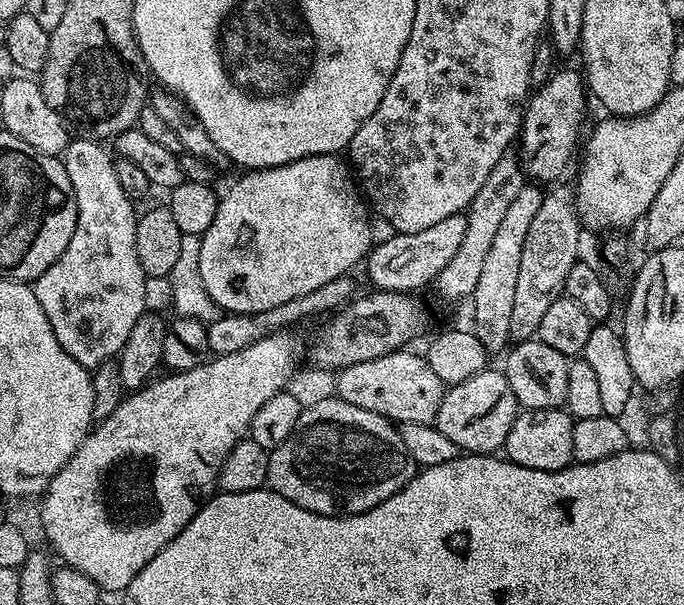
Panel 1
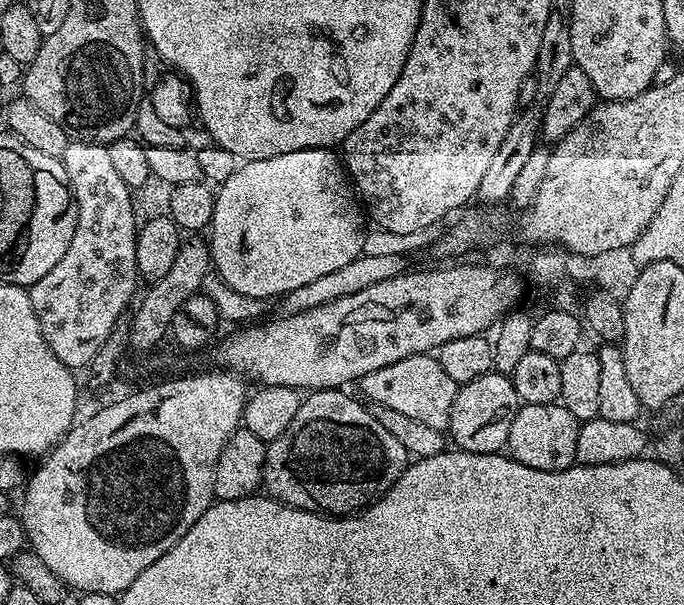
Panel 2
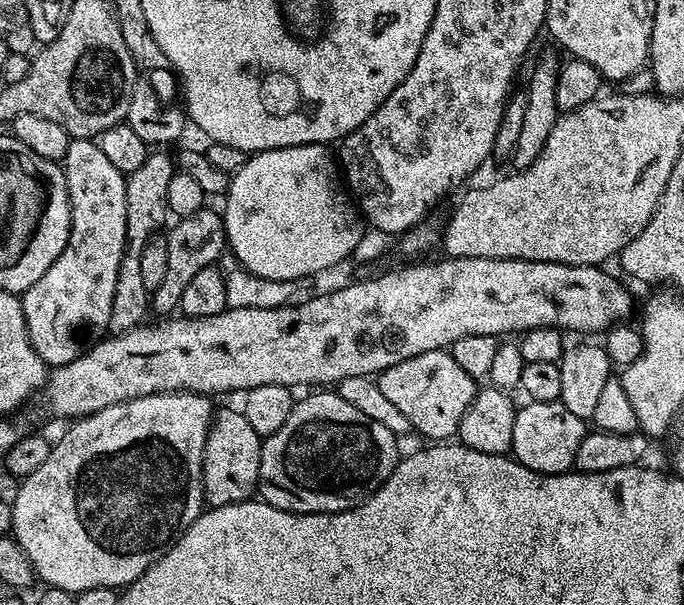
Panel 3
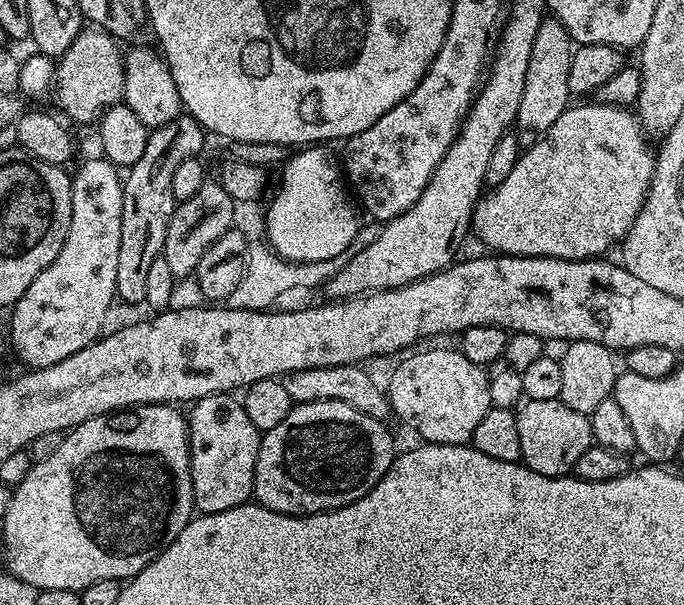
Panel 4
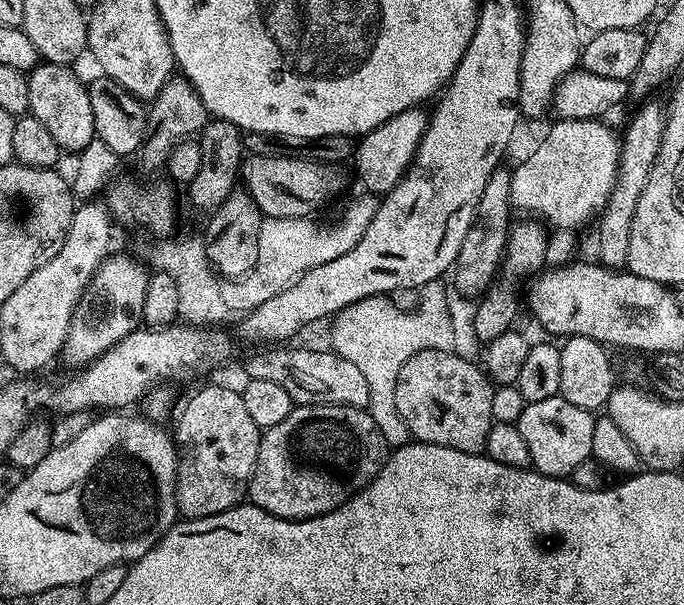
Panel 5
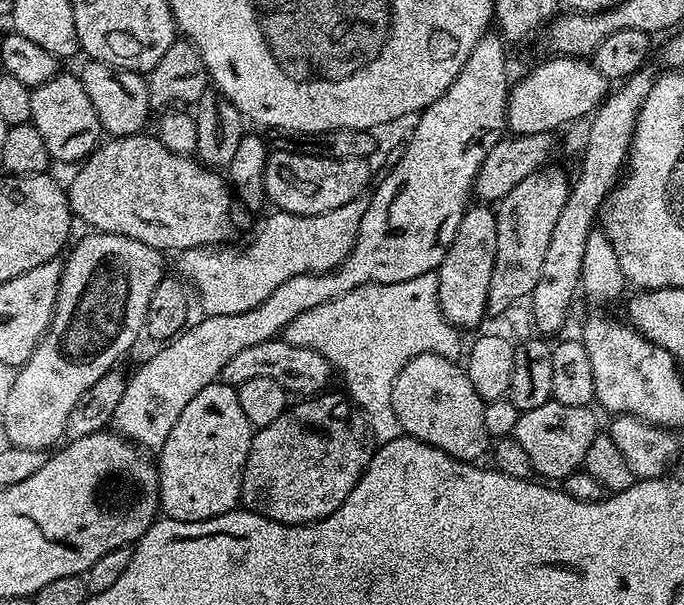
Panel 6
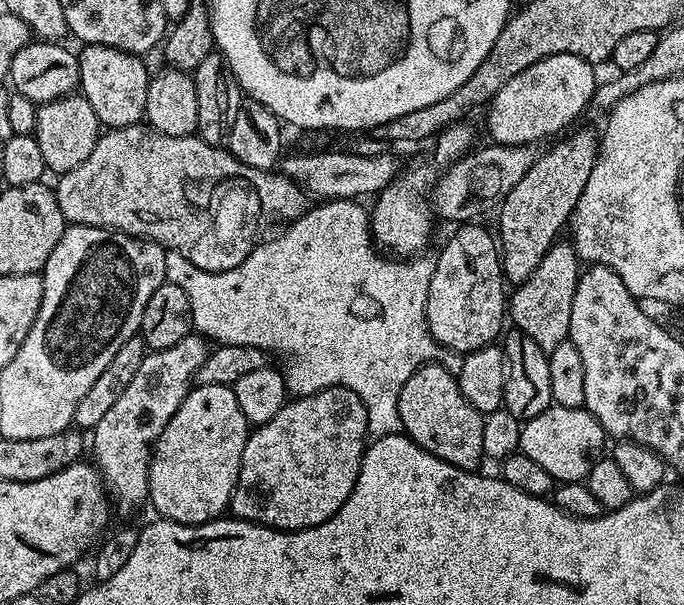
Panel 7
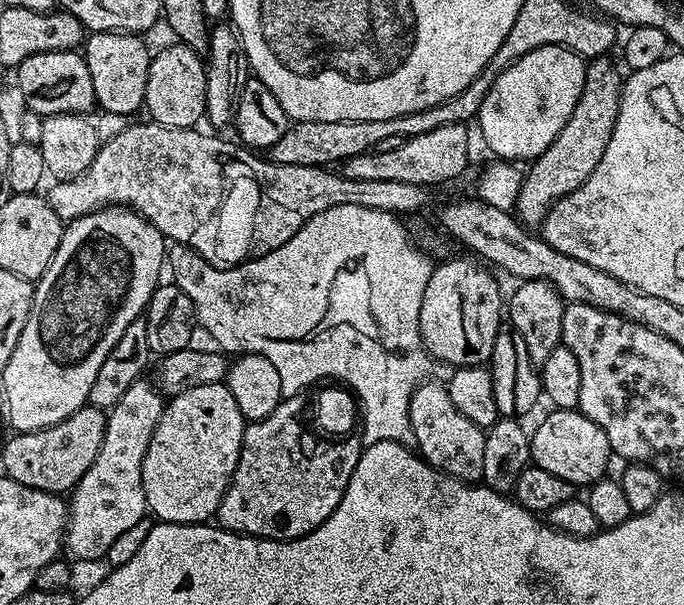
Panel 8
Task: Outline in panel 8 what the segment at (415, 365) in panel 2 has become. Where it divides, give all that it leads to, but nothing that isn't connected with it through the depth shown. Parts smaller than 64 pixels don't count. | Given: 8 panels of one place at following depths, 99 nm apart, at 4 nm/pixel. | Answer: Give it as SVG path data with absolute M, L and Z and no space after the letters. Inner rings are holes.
M425 382L417 386L410 398L410 426L414 430L415 447L426 463L440 472L459 480L483 481L482 458L486 454L485 429L466 418L450 402L450 394L443 383Z

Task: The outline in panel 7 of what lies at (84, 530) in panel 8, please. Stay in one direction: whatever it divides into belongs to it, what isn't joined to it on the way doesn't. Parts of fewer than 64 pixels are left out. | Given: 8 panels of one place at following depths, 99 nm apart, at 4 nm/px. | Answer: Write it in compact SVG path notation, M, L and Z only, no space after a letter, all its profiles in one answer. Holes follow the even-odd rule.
M199 334L182 338L182 342L174 346L149 351L130 386L126 386L126 391L103 416L102 422L91 429L90 452L96 455L95 467L104 481L107 495L114 501L115 511L117 508L120 512L132 512L148 500L152 446L162 434L166 422L174 418L178 406L182 406L187 398L196 372L204 364L209 351L209 341Z

